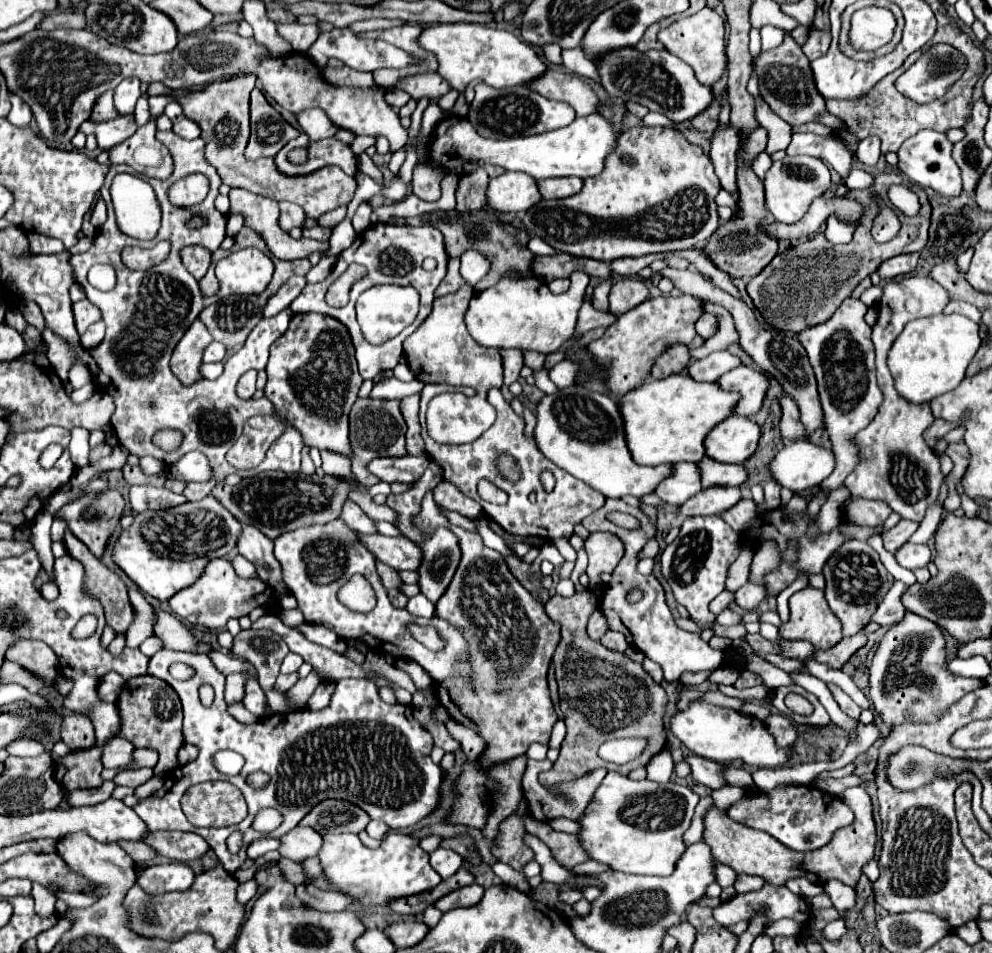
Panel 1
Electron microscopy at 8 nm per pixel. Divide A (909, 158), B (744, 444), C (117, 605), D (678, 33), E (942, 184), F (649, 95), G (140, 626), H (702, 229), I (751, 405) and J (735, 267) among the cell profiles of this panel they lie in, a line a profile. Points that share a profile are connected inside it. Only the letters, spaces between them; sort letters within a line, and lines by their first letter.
A E
B
C
D
F
G
H
I
J

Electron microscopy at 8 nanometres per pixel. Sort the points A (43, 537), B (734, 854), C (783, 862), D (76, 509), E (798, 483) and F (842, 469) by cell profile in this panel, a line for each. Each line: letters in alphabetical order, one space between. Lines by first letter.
A
B C
D
E
F

